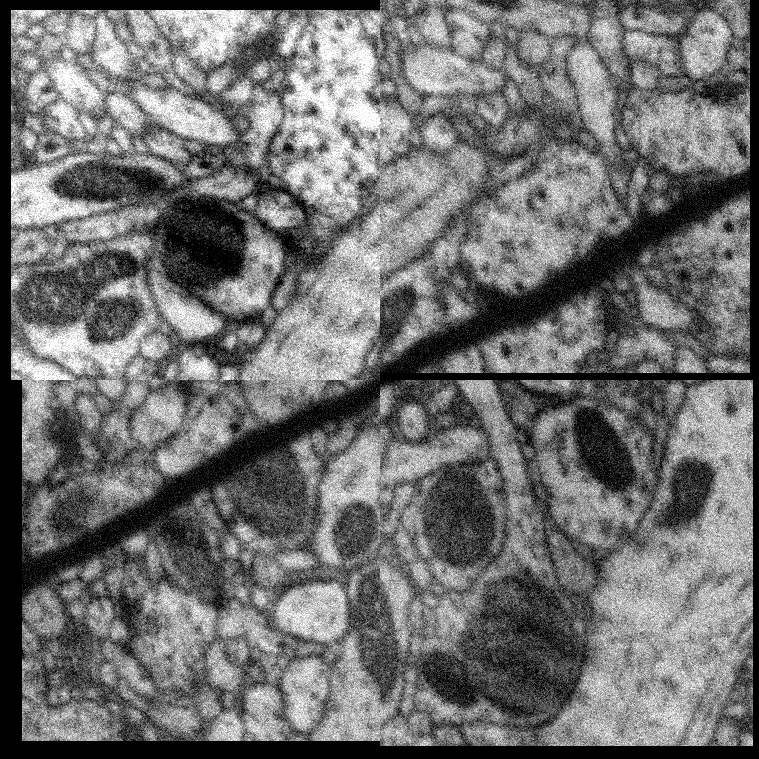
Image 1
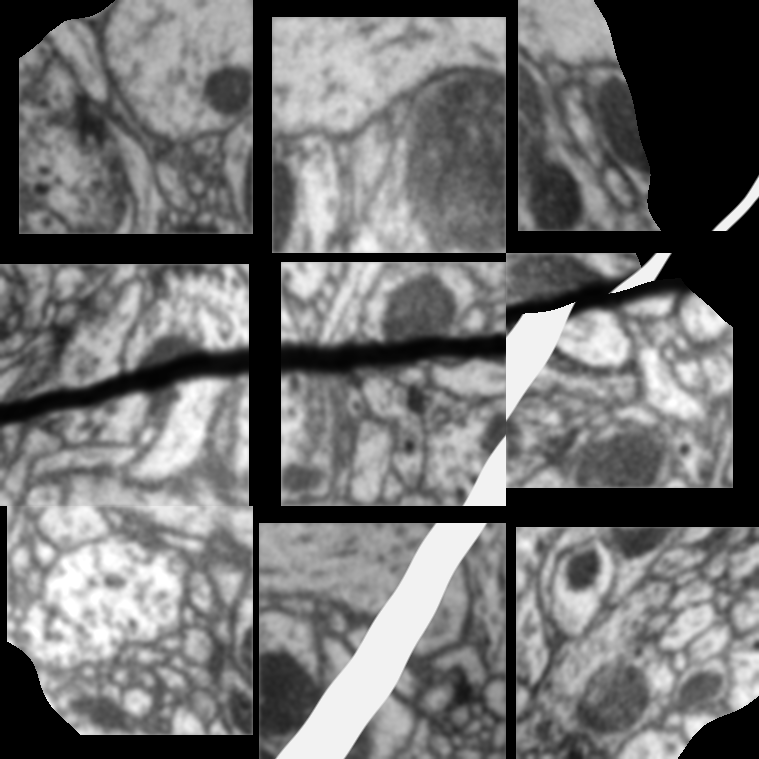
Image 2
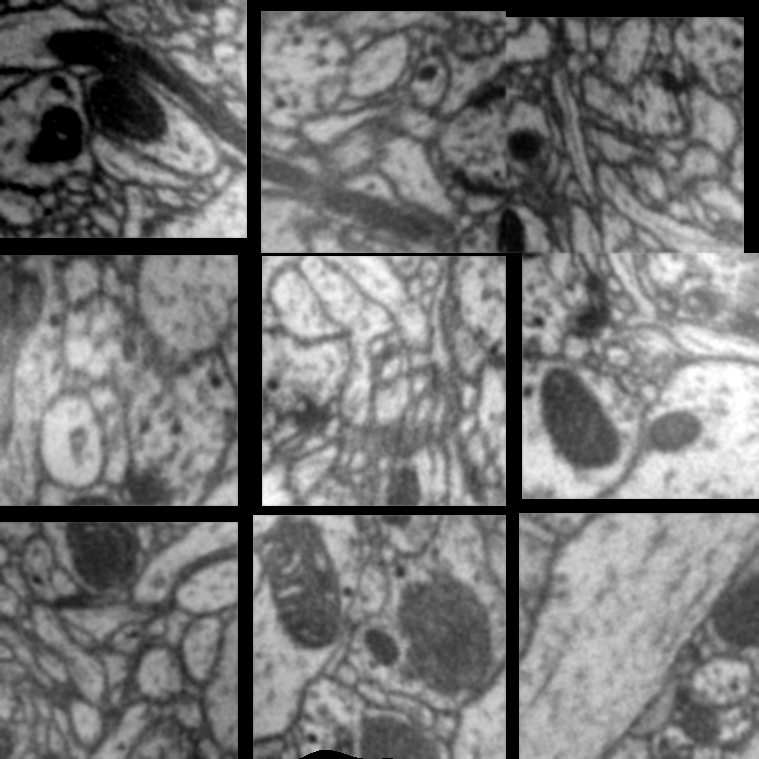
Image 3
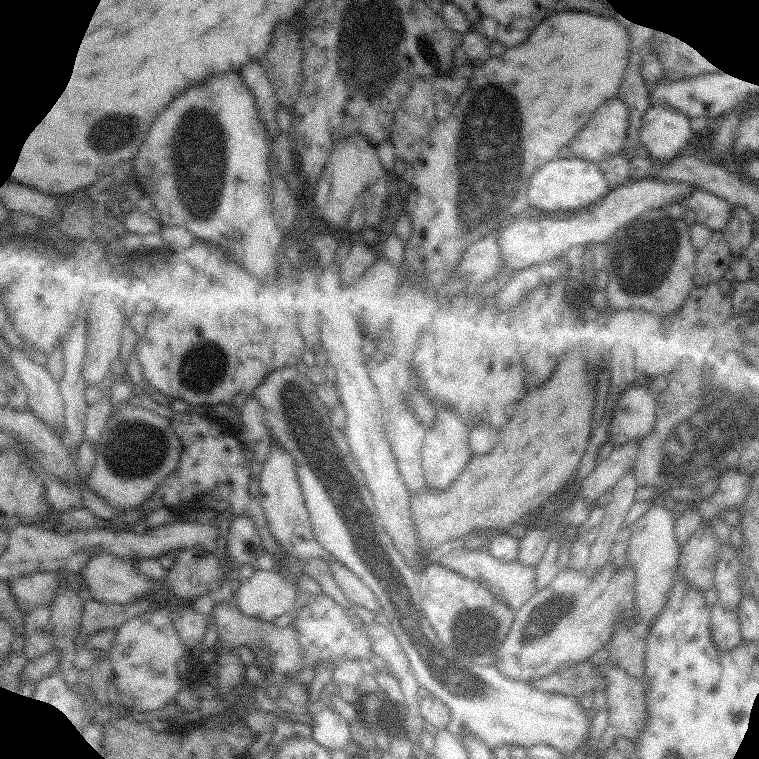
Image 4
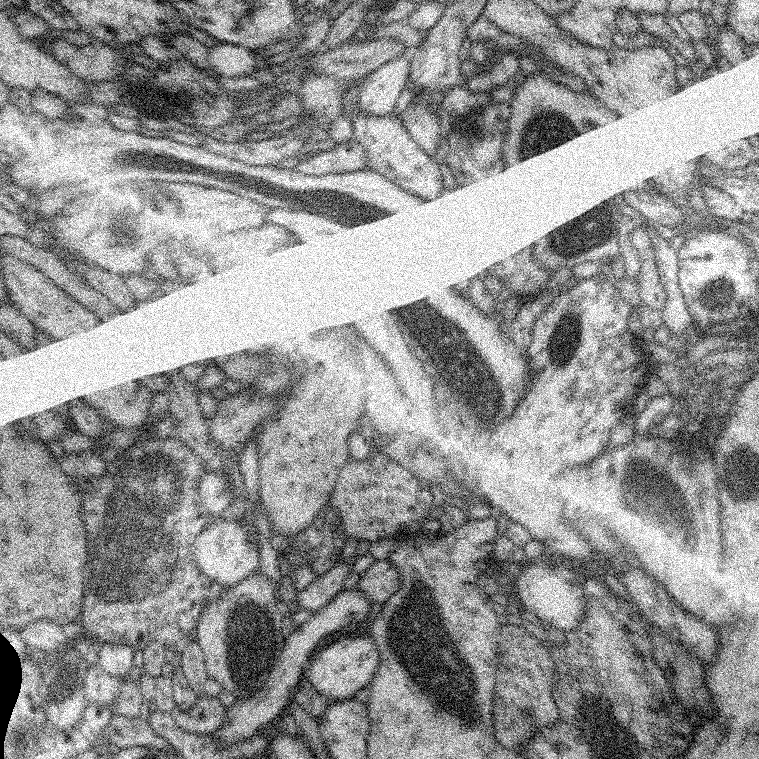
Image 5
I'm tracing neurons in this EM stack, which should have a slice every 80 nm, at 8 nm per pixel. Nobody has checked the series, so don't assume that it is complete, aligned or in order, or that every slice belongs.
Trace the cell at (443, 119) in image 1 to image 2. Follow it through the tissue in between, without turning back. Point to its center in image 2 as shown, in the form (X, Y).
(42, 500)

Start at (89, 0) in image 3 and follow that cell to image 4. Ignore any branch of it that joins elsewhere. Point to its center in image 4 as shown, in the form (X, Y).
(479, 757)

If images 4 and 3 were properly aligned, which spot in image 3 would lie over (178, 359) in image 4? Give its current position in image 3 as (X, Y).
(519, 236)

